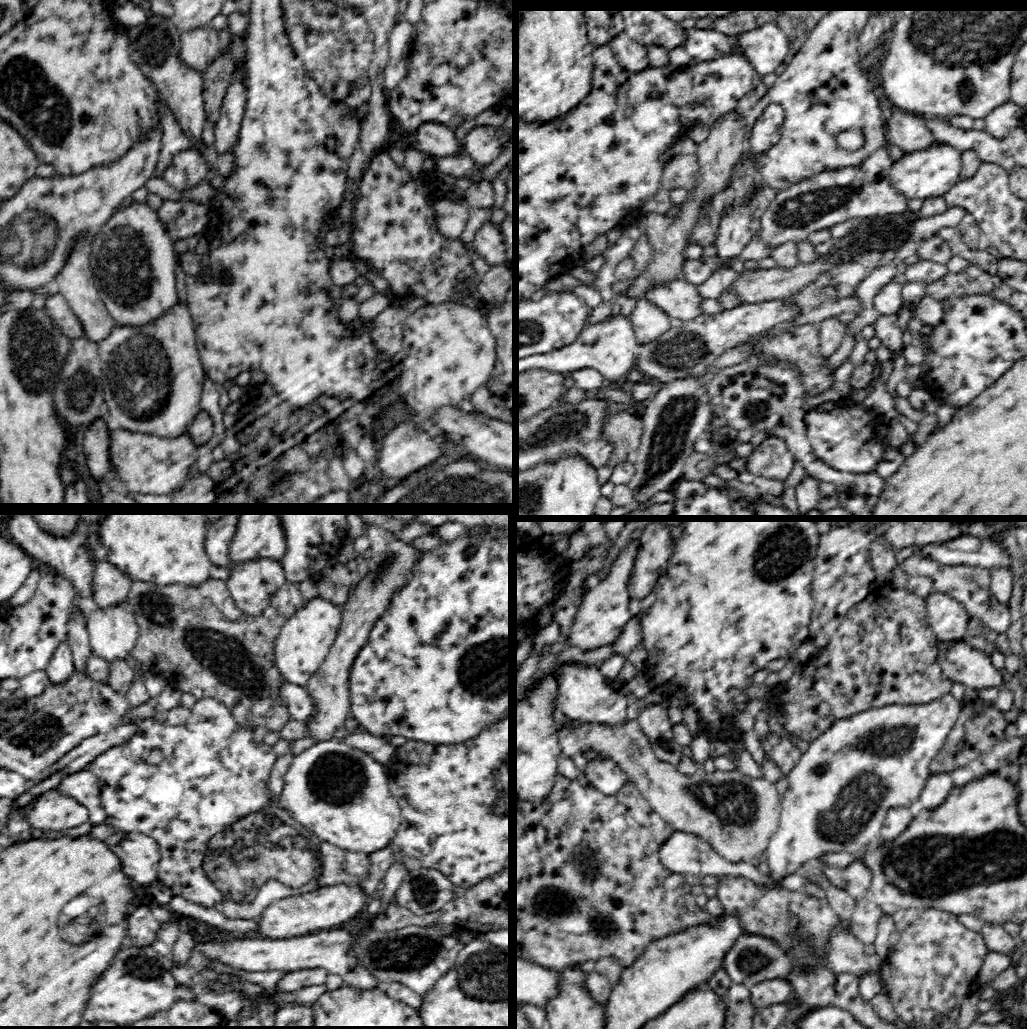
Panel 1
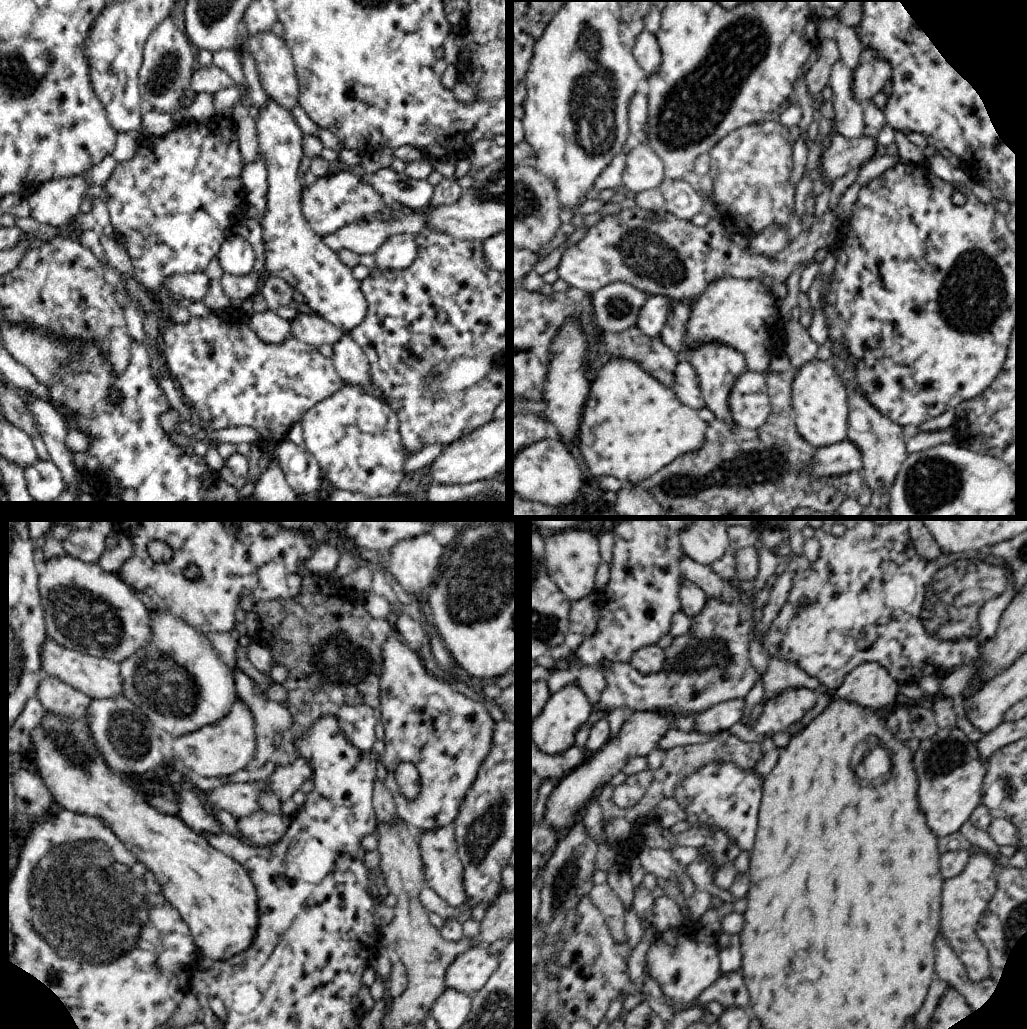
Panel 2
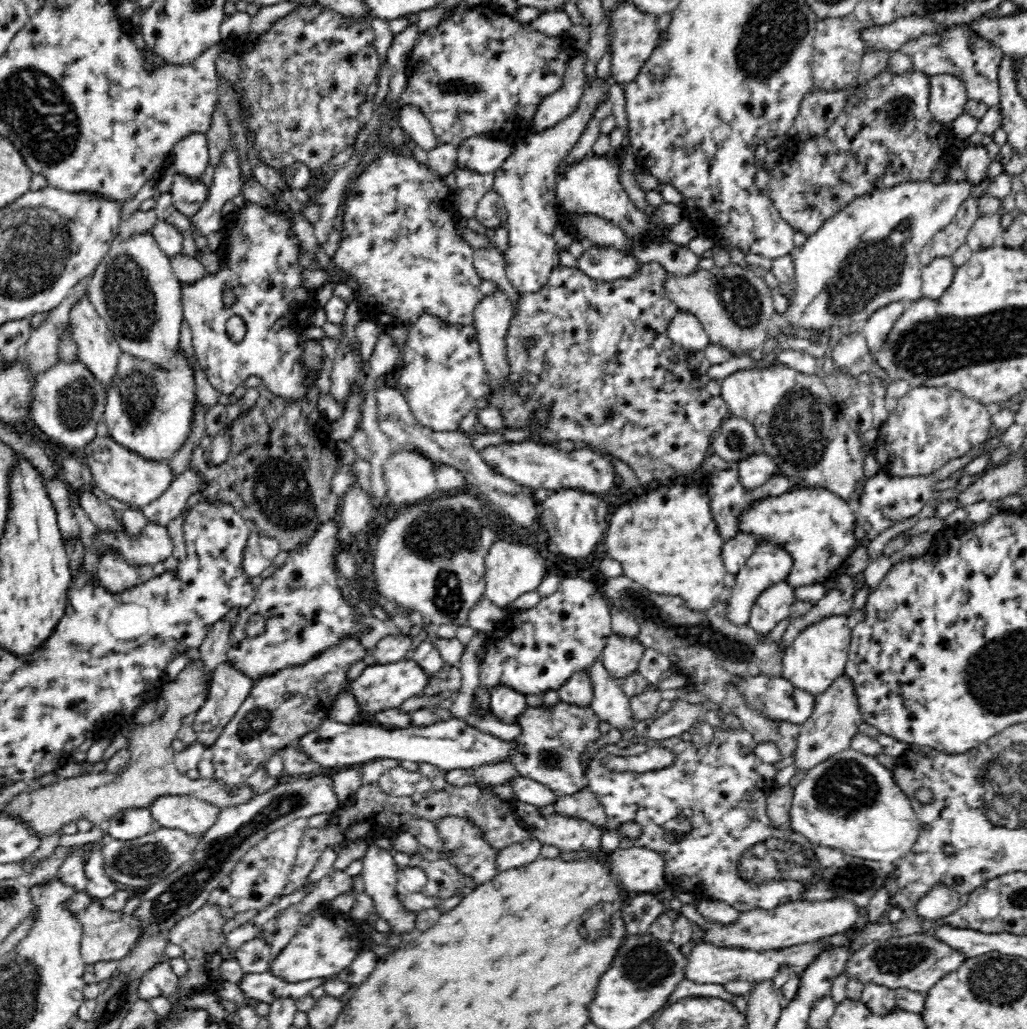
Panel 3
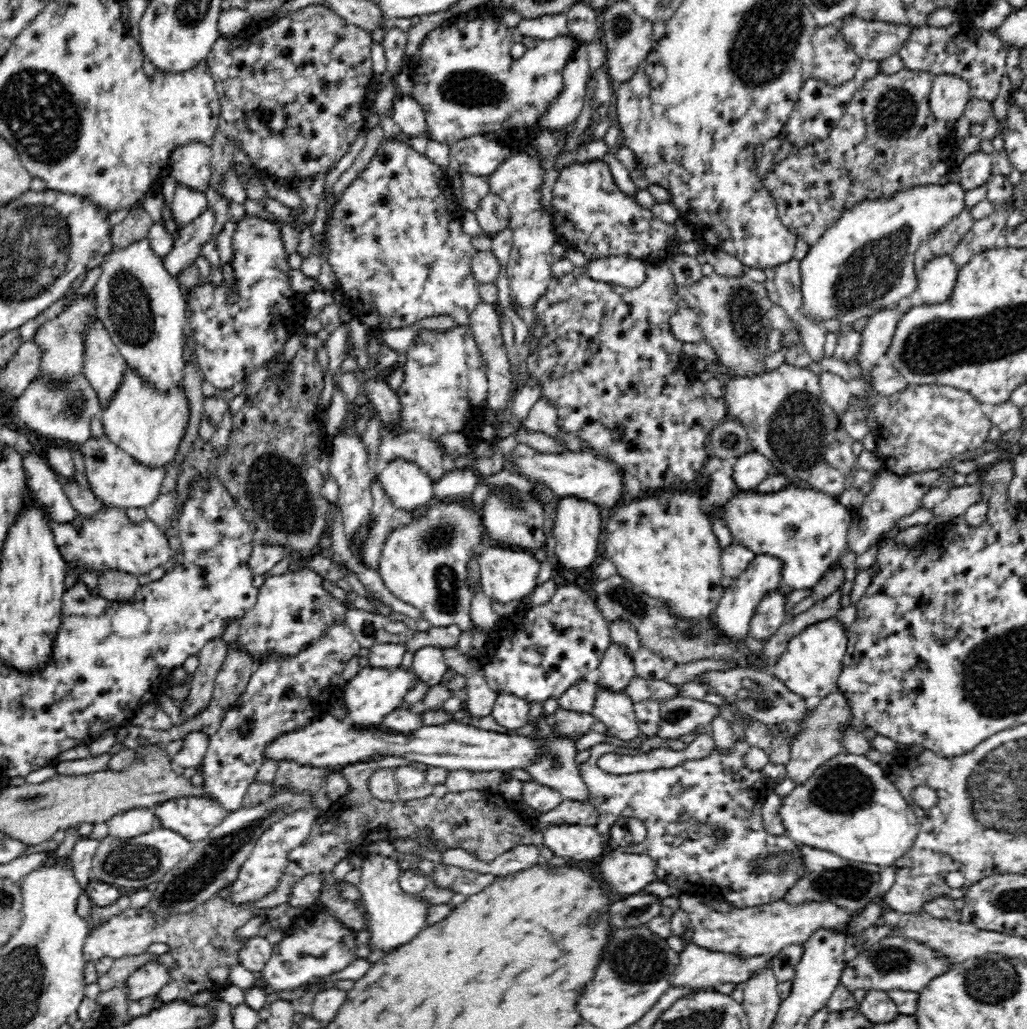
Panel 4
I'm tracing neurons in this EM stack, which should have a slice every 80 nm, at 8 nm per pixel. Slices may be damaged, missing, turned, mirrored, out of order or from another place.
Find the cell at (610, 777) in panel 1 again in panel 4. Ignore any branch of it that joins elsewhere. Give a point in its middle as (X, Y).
(628, 273)

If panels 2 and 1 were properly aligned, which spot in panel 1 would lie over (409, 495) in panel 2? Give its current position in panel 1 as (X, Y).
(445, 434)

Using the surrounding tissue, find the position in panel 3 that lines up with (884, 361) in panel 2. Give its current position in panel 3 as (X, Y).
(900, 661)

